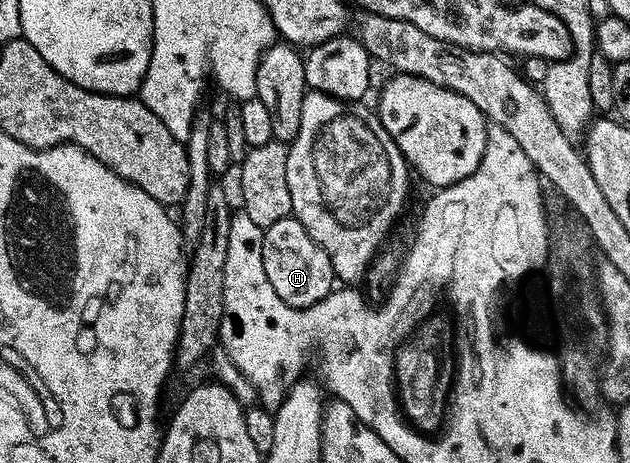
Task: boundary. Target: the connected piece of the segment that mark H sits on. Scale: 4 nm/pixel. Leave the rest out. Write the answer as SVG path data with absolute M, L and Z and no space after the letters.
M293 216L277 220L277 224L264 229L263 263L265 276L269 276L269 284L273 284L277 296L285 300L285 304L298 309L325 300L337 286L329 256L307 235L303 225Z

